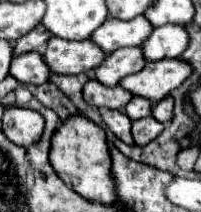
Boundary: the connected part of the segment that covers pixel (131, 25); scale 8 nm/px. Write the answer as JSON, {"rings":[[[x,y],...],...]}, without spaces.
{"rings":[[[134,17],[130,21],[122,21],[122,19],[106,19],[106,25],[100,25],[98,31],[94,31],[92,41],[102,47],[102,51],[112,53],[120,47],[138,47],[146,41],[146,37],[150,37],[150,33],[154,31],[152,23],[146,17]]]}

